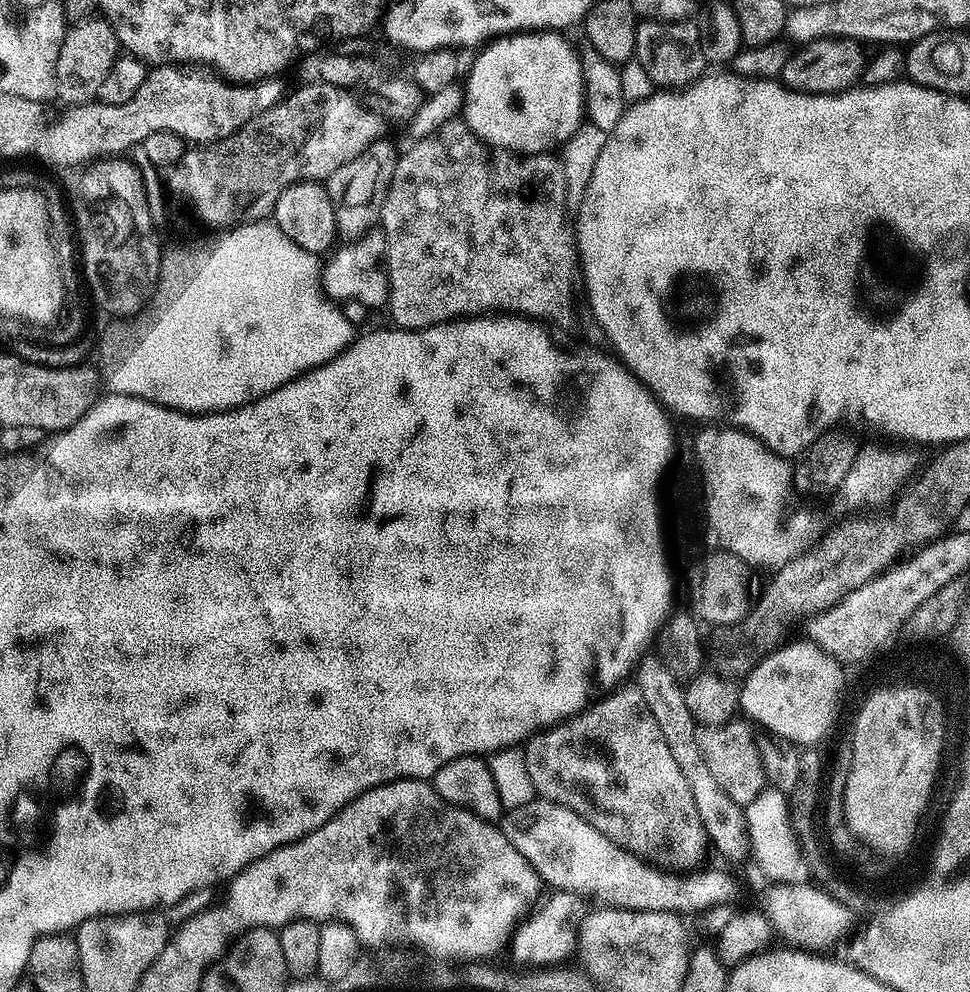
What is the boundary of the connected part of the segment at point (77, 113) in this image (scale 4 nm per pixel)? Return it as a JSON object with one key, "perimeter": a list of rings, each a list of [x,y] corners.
{"perimeter":[[[161,64],[149,71],[146,82],[142,82],[142,86],[138,86],[138,94],[134,94],[134,98],[130,98],[130,102],[121,104],[89,102],[71,107],[68,110],[69,113],[61,120],[54,124],[49,123],[43,129],[44,145],[40,148],[41,158],[56,168],[72,168],[75,164],[84,166],[101,158],[119,157],[124,154],[120,152],[130,151],[135,144],[136,147],[143,145],[144,140],[150,138],[150,134],[158,134],[158,130],[178,134],[186,142],[189,136],[196,136],[196,124],[200,124],[200,136],[204,136],[204,128],[208,128],[208,132],[212,132],[212,136],[218,136],[224,140],[256,117],[257,112],[272,107],[286,95],[286,87],[284,88],[280,78],[267,78],[256,82],[256,92],[228,92],[228,82],[215,75],[212,75],[213,77],[199,76],[196,72],[199,71],[189,70],[184,66]]]}

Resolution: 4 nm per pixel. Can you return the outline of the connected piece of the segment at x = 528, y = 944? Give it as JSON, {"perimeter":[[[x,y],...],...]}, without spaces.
{"perimeter":[[[552,890],[547,893],[516,925],[510,937],[512,956],[526,966],[560,966],[578,948],[578,925],[582,919],[581,897],[575,892]]]}

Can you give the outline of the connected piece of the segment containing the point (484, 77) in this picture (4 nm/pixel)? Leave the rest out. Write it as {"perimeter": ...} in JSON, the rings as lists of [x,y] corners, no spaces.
{"perimeter":[[[556,30],[521,32],[493,39],[475,53],[476,61],[472,69],[466,72],[468,84],[463,85],[462,119],[484,143],[521,154],[548,154],[559,149],[580,131],[586,120],[584,89],[581,87],[582,60],[578,52],[560,36],[563,35]]]}

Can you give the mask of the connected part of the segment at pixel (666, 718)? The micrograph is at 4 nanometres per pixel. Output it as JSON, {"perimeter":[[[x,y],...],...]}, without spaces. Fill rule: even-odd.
{"perimeter":[[[645,655],[634,669],[634,683],[642,690],[642,698],[646,698],[646,706],[650,706],[650,714],[654,714],[654,722],[658,722],[658,730],[662,730],[662,738],[666,738],[666,746],[670,746],[670,755],[682,770],[686,782],[690,786],[690,794],[694,794],[694,806],[698,806],[698,818],[704,827],[707,843],[712,844],[728,860],[740,860],[750,852],[748,827],[744,821],[744,808],[718,786],[710,766],[702,758],[702,750],[698,750],[698,734],[696,719],[686,707],[686,698],[681,681],[675,672],[659,655]]]}

